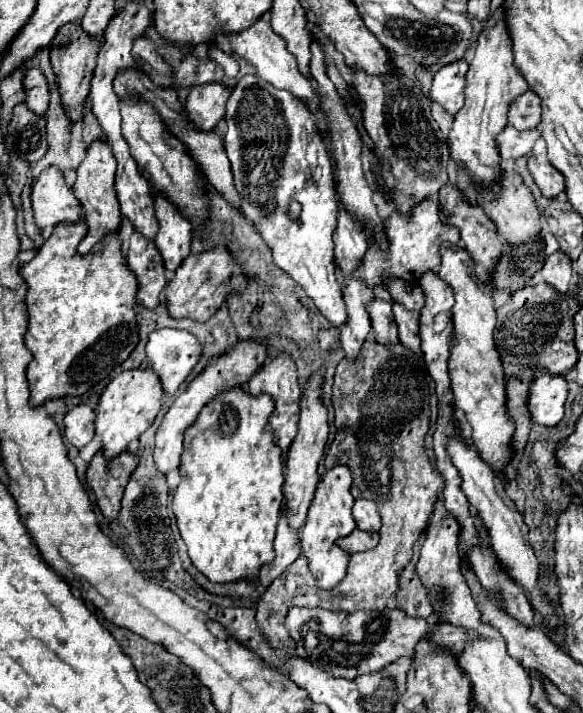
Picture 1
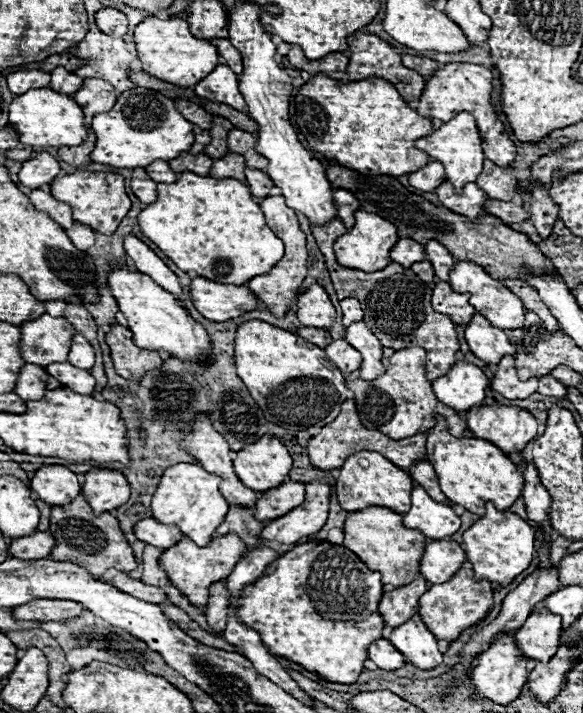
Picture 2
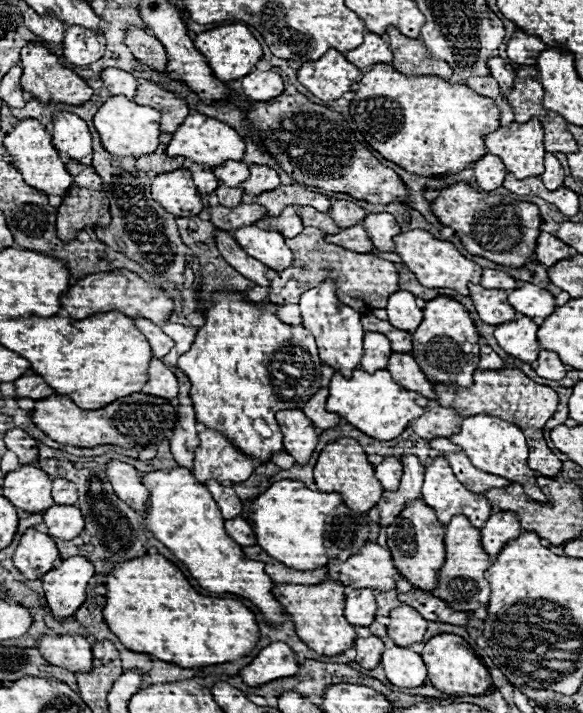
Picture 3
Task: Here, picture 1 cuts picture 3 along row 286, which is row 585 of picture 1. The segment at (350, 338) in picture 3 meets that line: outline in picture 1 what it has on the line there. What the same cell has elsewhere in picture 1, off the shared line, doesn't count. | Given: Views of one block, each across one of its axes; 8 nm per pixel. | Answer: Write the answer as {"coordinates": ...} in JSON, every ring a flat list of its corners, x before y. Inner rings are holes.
{"coordinates":[[336,466,336,468,328,470,326,476,318,484,316,496,308,510,306,524,302,526,302,532,300,532,302,534,300,542,302,542,304,556,308,558,308,568,310,568,312,576,316,578,318,588,322,588,322,590,334,588,346,576,346,566,348,566,350,554,338,546,338,540,344,536,350,536,350,532,356,528,356,522,352,516,354,498,350,494,350,486,352,486,352,474,346,466]]}

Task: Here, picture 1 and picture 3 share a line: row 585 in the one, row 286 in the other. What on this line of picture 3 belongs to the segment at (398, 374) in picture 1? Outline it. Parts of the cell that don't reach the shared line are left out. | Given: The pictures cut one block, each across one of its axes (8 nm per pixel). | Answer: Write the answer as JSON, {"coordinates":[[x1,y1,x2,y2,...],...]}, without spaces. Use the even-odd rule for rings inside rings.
{"coordinates":[[304,228,296,238,286,238,286,244,294,254,294,262,288,270,278,272,270,284,270,302,276,302,278,306,298,304,300,296,306,290,318,286,326,278,332,278,338,284,338,298,342,298,342,302,354,310,386,308,388,296,398,292,400,276,392,262,386,262,374,254,358,254,330,244,322,238,322,232,318,228]]}

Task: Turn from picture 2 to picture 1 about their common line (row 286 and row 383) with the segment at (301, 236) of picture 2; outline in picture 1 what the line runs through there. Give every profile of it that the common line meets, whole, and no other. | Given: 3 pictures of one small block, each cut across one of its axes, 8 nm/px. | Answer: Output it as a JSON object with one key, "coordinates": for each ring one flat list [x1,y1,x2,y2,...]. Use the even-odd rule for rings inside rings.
{"coordinates":[[282,352,274,358,270,358,266,362,266,368,262,368,262,372,258,372,258,376,254,376,254,380,250,380,248,384,248,392,250,396,258,396,258,394,270,394,274,400,274,412,270,416,270,430,274,434,274,444,284,452,288,452,296,432,298,432,298,416,300,416,300,384,298,384,298,374,296,374,296,366,292,362,292,358]]}

